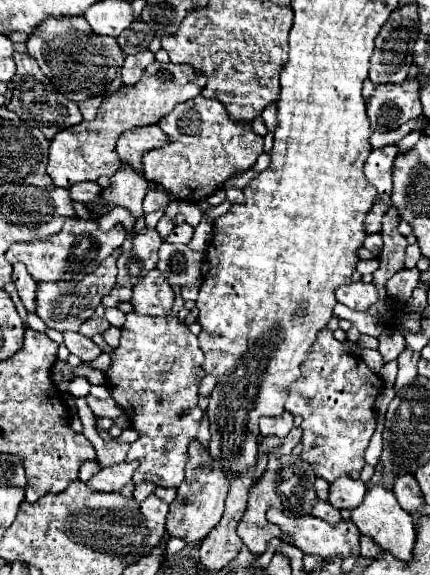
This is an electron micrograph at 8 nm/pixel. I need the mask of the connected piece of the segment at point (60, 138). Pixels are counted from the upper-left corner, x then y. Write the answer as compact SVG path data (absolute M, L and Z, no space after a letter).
M171 62L149 64L137 84L121 86L119 90L109 92L103 98L95 120L91 122L83 120L81 124L73 128L65 128L53 136L49 148L49 164L47 164L47 174L51 176L53 184L61 188L69 188L83 180L97 180L99 176L111 176L121 166L121 160L115 150L115 142L125 130L157 124L161 116L169 114L175 108L175 104L199 96L205 84L207 84L207 76L195 72L189 64L171 64Z

